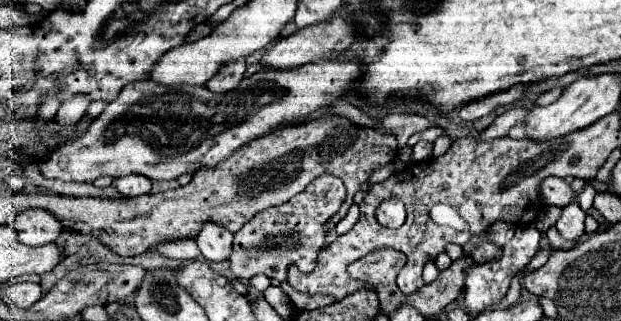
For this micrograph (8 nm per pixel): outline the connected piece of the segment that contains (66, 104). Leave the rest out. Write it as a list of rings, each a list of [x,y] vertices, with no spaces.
[[[71,95],[61,103],[57,111],[57,119],[63,119],[63,123],[77,123],[85,115],[89,103],[91,99],[87,95]]]

